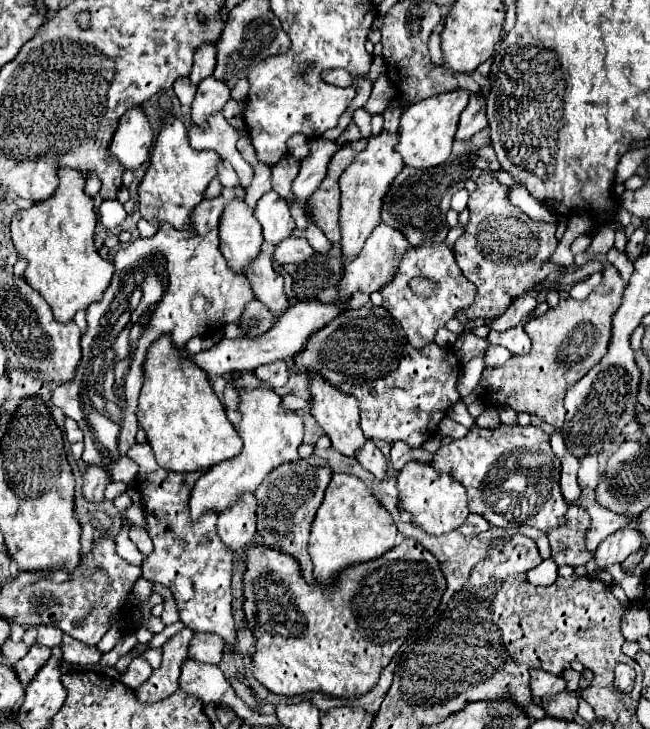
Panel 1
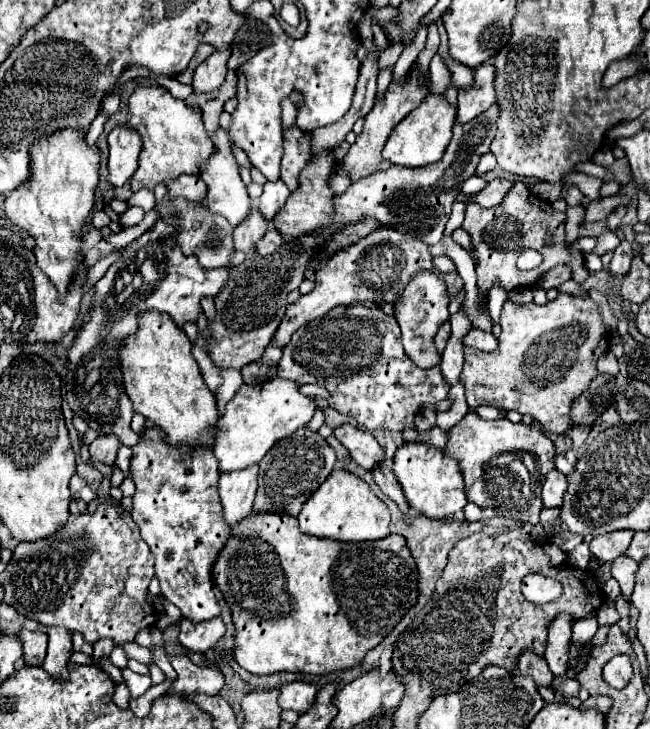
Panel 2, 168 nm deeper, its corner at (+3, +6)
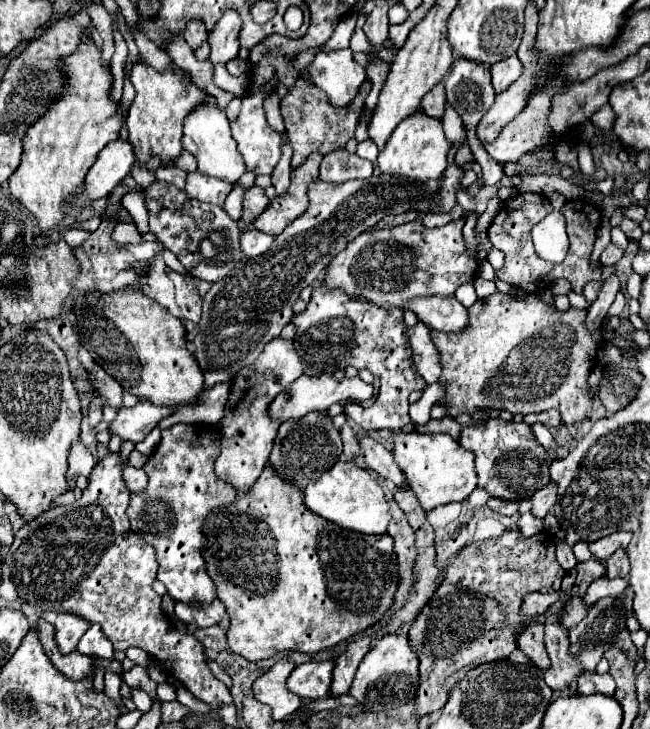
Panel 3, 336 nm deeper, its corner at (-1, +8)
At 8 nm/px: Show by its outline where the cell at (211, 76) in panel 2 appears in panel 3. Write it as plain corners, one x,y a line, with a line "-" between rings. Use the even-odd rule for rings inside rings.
229,12
225,14
215,30
209,34
209,44
211,44
211,54
209,54
209,62
213,66
217,64
227,64
233,58
237,58
239,52
239,42
237,42
237,34
241,30
241,16
237,12

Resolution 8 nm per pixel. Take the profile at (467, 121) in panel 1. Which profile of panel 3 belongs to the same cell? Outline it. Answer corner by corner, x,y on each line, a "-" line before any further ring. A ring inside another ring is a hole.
509,56
509,58
493,64
491,66
491,80
493,80
495,94
501,94
503,90
507,90
521,74
523,74
523,64
517,56

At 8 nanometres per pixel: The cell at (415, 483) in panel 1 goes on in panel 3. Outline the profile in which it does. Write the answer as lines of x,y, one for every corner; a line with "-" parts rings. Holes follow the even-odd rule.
397,432
393,440
393,456
423,510
433,510
449,502
463,502
477,486
477,474
473,466
475,456
469,450
463,450
449,434

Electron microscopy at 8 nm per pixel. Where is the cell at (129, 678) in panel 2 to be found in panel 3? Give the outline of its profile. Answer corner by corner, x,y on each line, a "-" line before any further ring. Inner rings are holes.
131,688
131,700
133,700
133,704
137,706
137,710
149,712
149,708
151,708
151,698
149,698
149,694
147,694
143,688

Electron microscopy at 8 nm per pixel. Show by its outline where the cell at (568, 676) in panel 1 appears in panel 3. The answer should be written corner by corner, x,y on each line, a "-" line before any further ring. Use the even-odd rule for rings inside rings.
575,596
571,598
565,608
563,608
563,614
561,614
561,628
565,628
567,632
571,632
585,616
587,616
587,610
589,606
583,602
583,598

